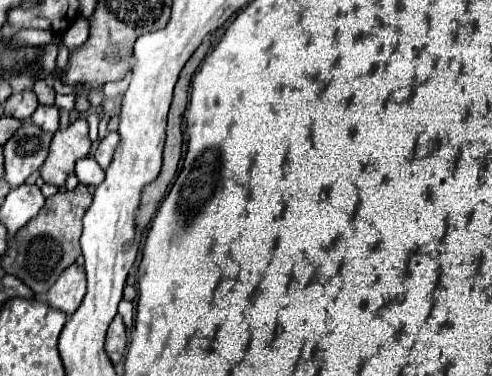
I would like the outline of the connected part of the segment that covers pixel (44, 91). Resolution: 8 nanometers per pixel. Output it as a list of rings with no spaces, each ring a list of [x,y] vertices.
[[[40,79],[40,81],[36,81],[34,83],[34,93],[38,95],[38,101],[40,101],[40,105],[54,105],[54,89],[44,81],[44,79]]]

